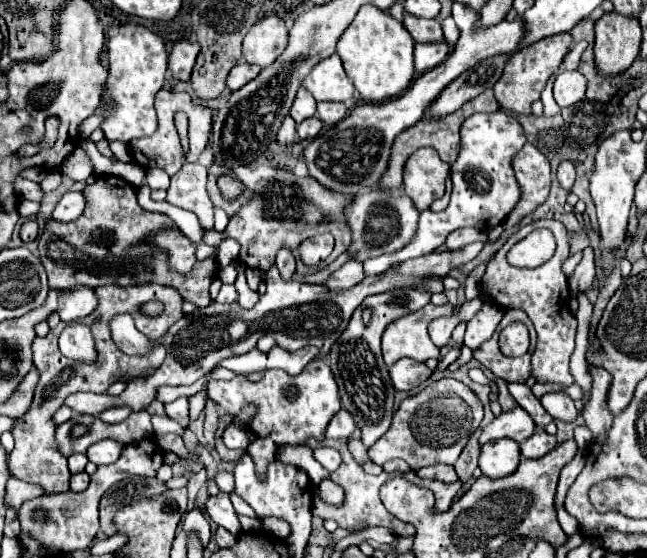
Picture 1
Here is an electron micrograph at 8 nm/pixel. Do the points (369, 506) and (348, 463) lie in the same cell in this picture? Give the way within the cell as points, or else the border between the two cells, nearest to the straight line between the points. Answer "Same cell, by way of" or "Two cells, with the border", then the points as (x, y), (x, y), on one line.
Same cell, by way of (361, 486)

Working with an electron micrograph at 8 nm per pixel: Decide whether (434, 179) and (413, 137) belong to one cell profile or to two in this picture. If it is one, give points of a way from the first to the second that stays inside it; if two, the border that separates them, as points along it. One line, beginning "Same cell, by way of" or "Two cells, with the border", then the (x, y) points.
Two cells, with the border (402, 188), (405, 161), (417, 149), (421, 147), (434, 147), (440, 158), (445, 163), (450, 164)

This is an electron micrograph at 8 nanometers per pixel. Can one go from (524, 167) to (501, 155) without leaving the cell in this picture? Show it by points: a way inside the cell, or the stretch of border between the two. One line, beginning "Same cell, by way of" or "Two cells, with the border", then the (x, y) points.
Two cells, with the border (502, 224), (517, 208), (519, 201), (522, 200), (522, 189), (515, 177), (511, 161), (527, 142)

